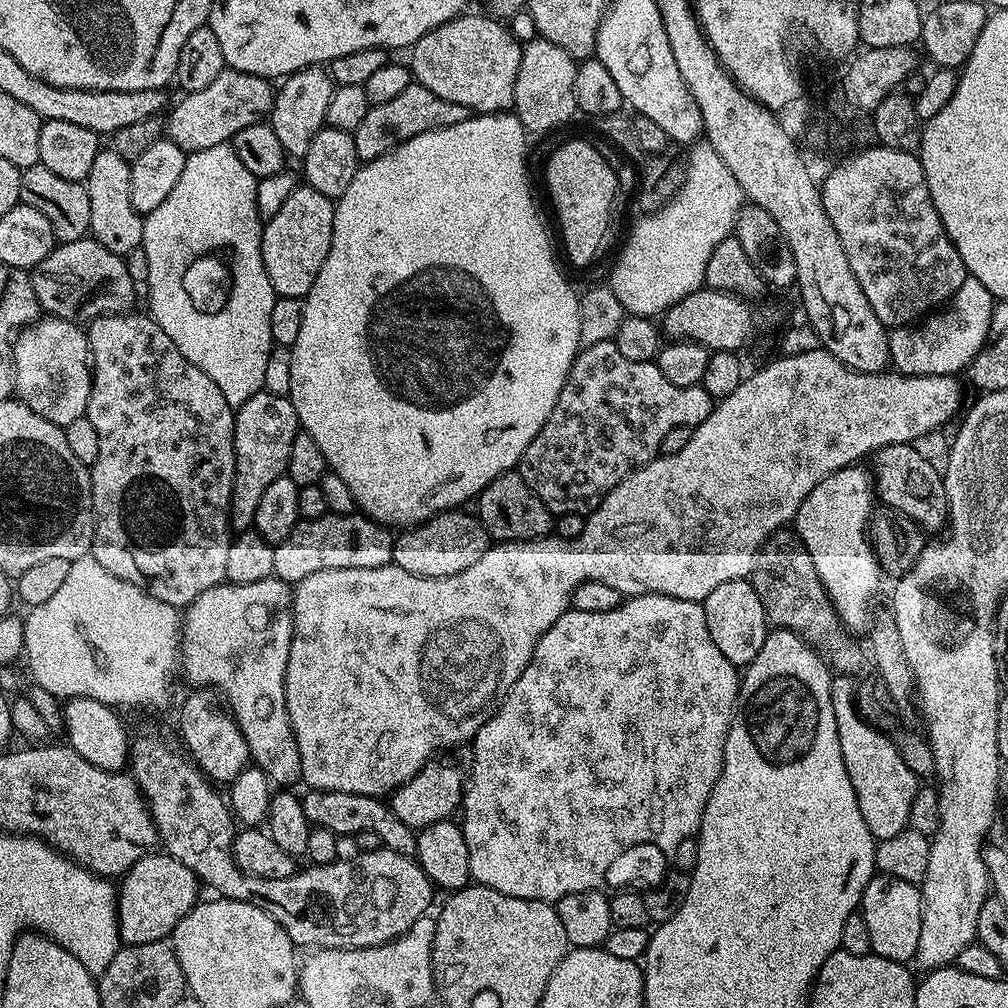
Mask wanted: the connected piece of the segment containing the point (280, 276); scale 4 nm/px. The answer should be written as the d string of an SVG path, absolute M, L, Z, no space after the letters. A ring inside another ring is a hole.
M301 186L290 194L290 198L286 198L278 214L264 224L262 262L266 266L266 274L270 274L270 286L274 286L277 296L303 298L310 286L314 286L314 278L318 278L318 270L322 270L322 262L326 262L326 254L330 254L335 213L335 203L326 198L326 194Z

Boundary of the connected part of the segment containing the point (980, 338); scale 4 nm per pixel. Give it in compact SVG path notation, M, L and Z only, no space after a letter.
M965 275L951 300L919 322L894 328L888 334L888 354L895 371L905 376L951 376L967 369L969 362L990 340L994 297L978 278Z

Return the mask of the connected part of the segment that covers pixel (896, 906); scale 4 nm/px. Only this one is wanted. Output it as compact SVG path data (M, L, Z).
M877 874L866 886L864 897L860 899L858 911L866 918L866 930L870 930L870 946L877 956L893 960L899 964L911 961L918 950L918 934L922 934L922 910L924 898L921 889L910 882L902 882L902 878Z

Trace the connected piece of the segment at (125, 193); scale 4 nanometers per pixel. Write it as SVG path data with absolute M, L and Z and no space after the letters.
M111 146L101 147L98 158L94 158L94 166L90 166L90 174L86 181L86 187L90 194L90 236L98 241L106 250L125 257L130 250L141 247L144 242L144 217L138 210L134 210L134 204L130 202L130 170L132 165L122 154L118 154Z

